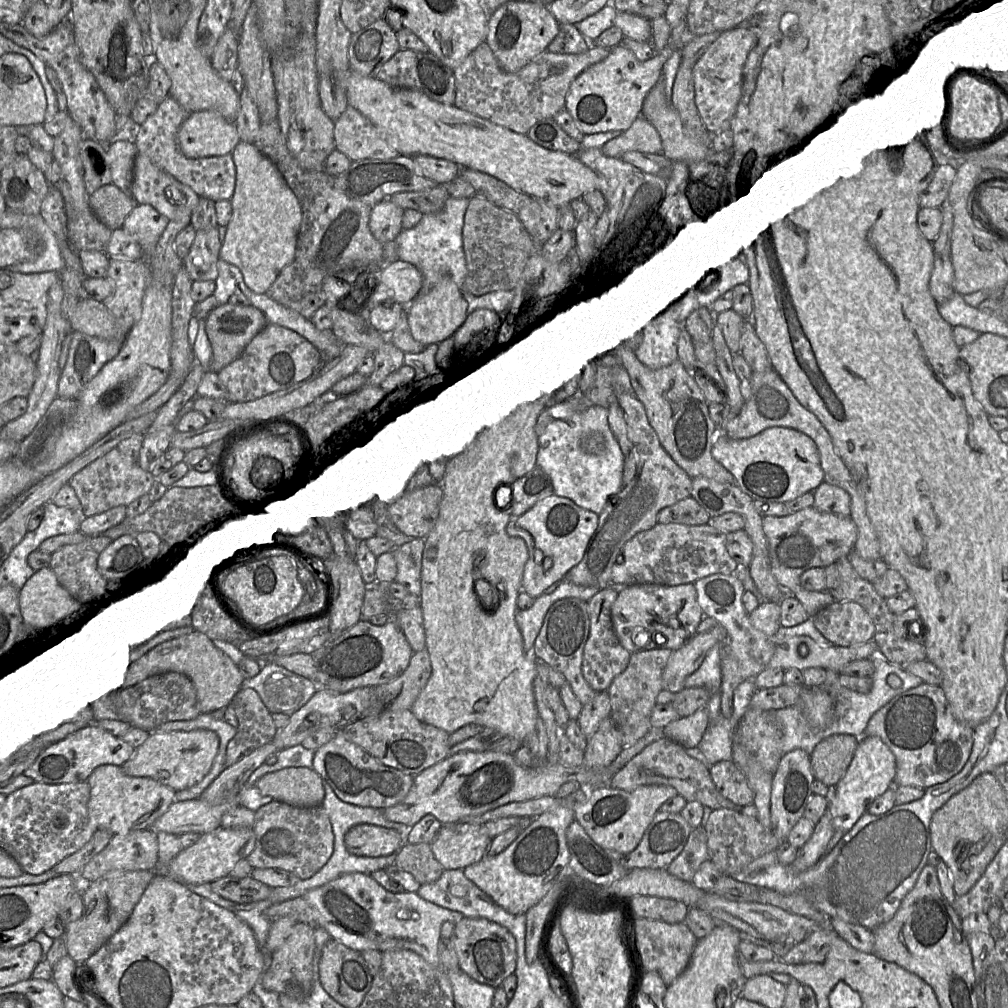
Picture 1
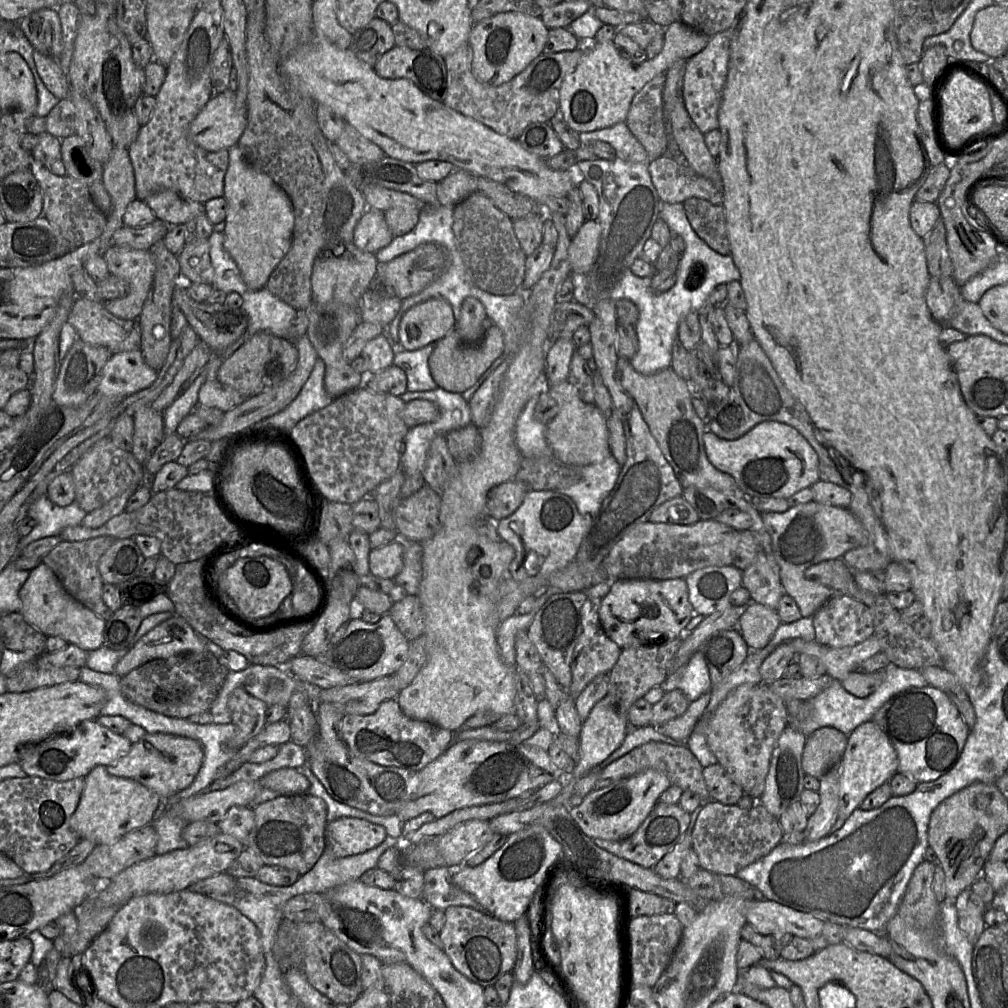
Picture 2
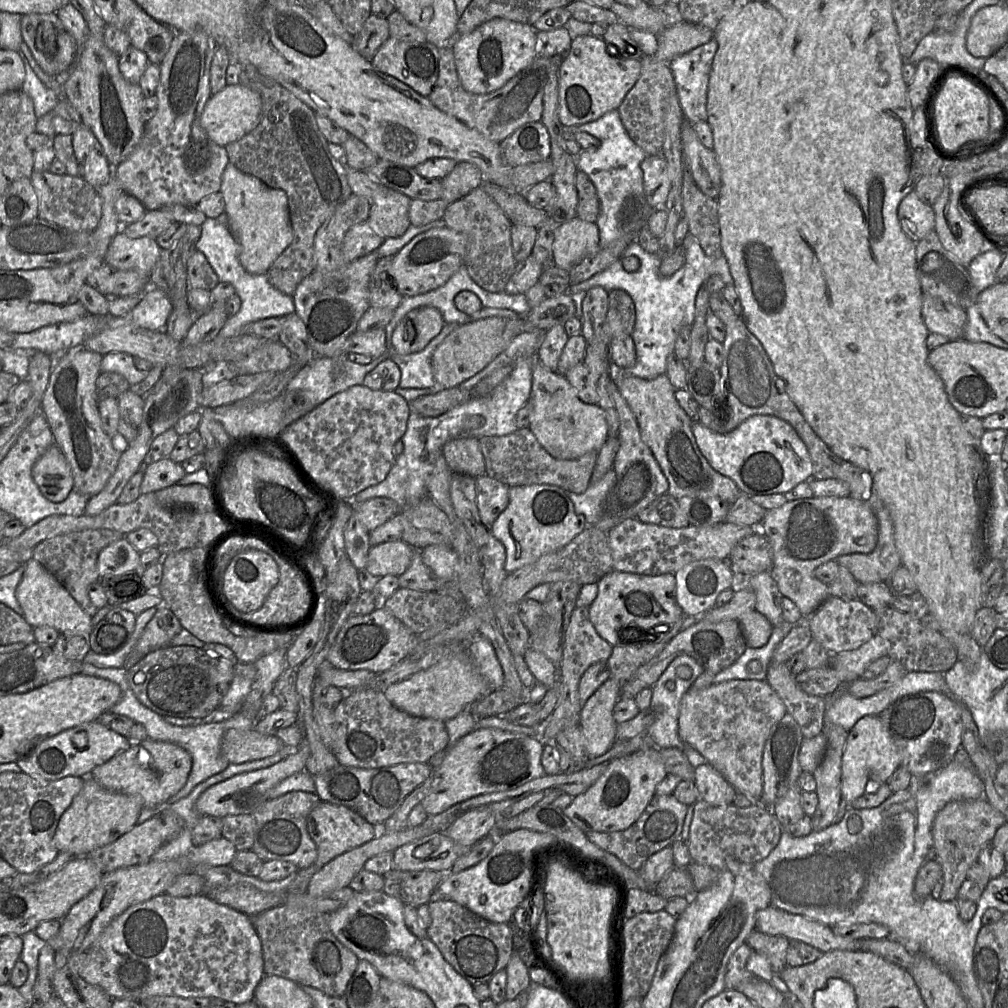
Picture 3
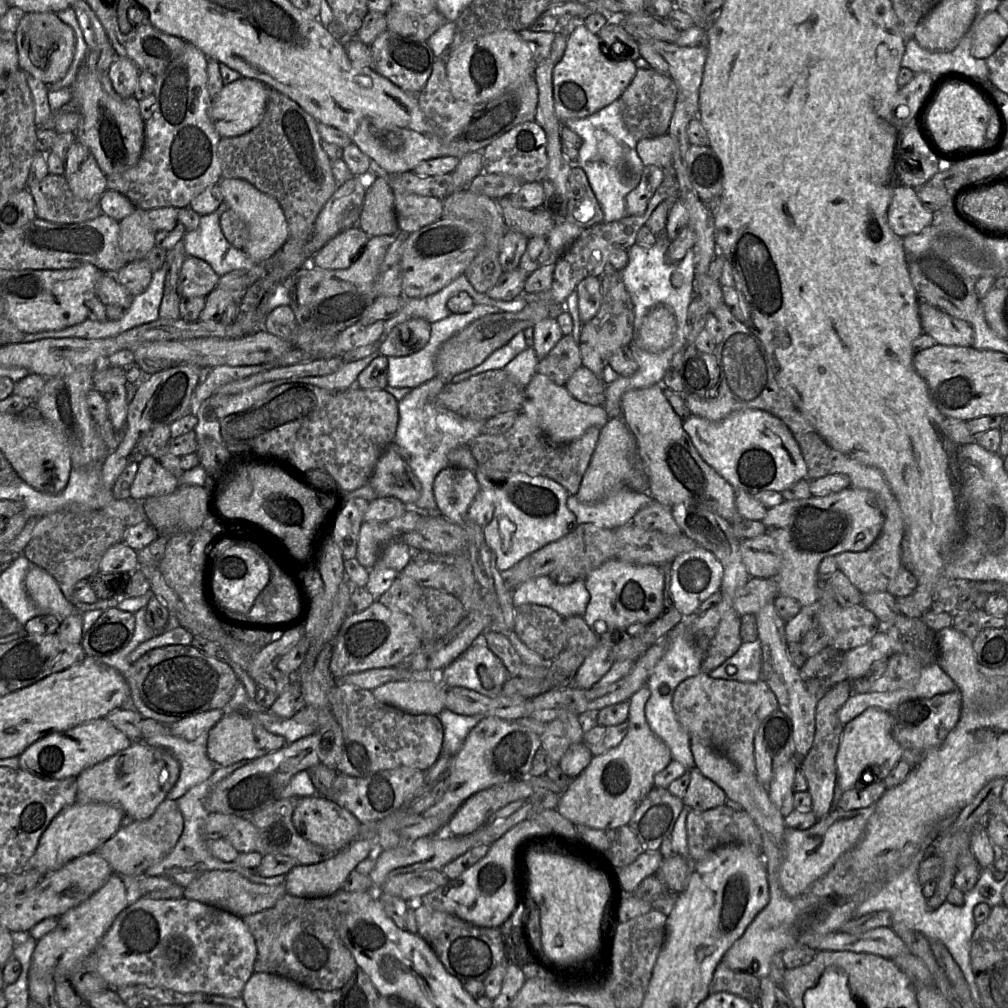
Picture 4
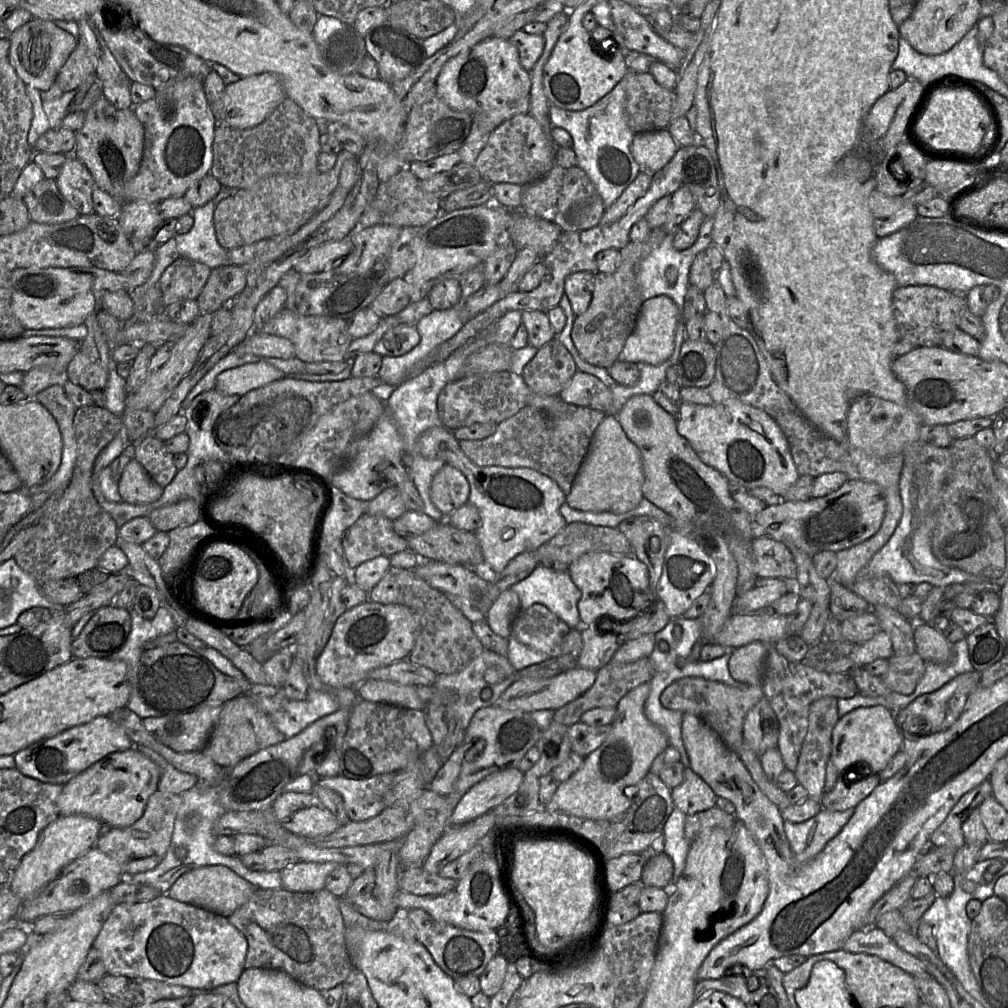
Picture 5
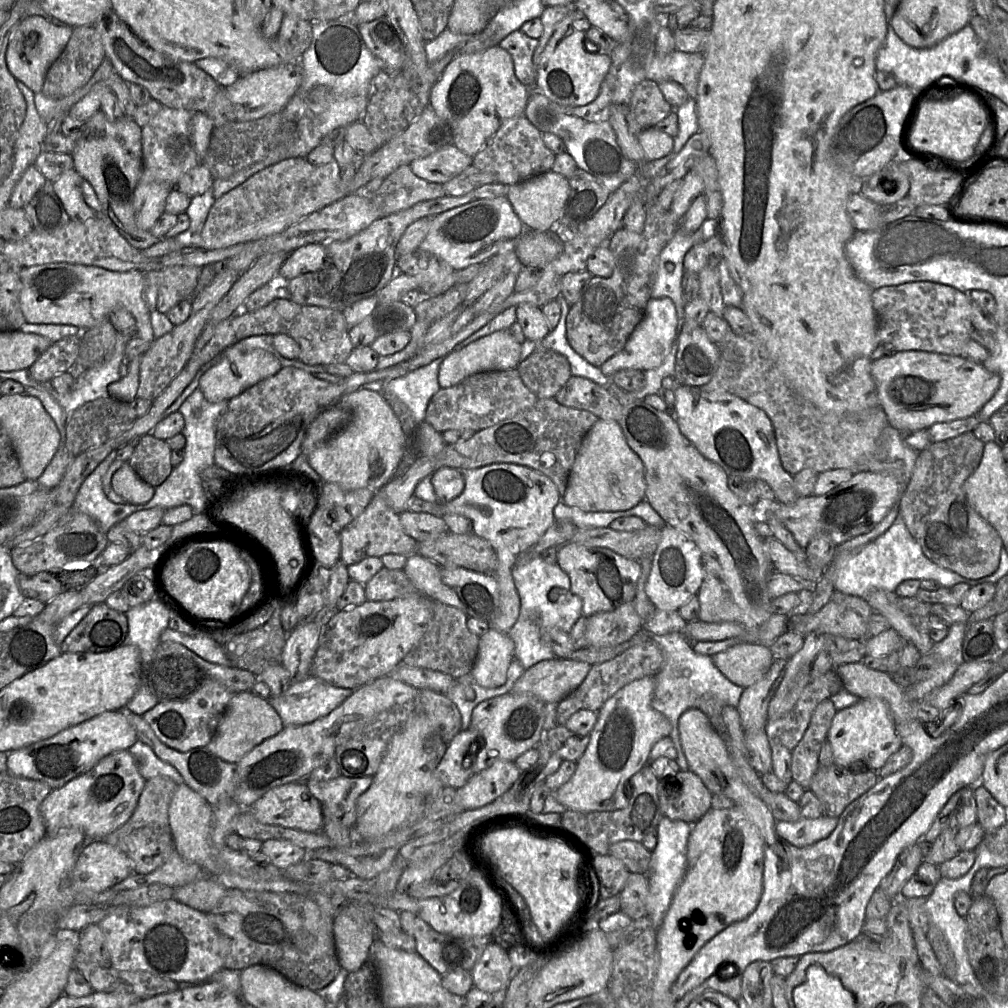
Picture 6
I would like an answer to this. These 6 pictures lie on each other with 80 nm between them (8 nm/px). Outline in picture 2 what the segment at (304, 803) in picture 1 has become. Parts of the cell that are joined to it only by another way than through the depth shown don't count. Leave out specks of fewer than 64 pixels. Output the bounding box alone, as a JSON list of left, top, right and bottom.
[259,768,310,795]

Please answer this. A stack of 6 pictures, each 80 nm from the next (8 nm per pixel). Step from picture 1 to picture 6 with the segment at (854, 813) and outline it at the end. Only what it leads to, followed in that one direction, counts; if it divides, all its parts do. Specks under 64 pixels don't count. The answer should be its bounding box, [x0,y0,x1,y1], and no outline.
[827,698,903,772]

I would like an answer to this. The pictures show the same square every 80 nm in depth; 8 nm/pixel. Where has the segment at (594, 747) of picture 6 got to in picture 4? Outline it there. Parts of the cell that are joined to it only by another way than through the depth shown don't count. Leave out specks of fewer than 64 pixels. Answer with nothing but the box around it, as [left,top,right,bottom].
[557,688,672,829]

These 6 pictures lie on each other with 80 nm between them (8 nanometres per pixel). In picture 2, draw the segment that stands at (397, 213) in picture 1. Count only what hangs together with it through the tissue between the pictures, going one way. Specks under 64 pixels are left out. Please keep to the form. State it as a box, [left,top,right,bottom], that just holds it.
[352,209,393,253]

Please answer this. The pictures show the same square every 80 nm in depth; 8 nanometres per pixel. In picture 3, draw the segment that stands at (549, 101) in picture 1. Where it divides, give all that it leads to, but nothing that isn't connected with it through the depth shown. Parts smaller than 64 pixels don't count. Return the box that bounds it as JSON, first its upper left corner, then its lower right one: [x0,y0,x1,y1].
[428,47,564,143]

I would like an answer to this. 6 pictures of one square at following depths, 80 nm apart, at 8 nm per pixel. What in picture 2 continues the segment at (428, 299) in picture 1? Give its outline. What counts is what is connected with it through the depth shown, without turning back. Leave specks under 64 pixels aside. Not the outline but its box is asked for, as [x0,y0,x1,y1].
[398,298,456,350]

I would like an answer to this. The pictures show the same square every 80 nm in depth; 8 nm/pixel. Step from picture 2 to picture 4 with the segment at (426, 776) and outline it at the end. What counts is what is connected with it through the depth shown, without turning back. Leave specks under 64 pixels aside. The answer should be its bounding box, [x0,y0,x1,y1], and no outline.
[422,716,540,820]

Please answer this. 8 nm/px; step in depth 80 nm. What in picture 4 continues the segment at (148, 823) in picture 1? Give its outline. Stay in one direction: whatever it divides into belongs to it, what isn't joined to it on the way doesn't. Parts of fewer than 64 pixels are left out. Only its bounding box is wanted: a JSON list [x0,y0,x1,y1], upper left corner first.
[29,803,125,874]

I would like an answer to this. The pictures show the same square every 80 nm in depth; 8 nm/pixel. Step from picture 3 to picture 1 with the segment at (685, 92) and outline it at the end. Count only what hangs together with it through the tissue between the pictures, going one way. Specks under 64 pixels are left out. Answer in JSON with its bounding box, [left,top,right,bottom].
[693,26,757,134]

